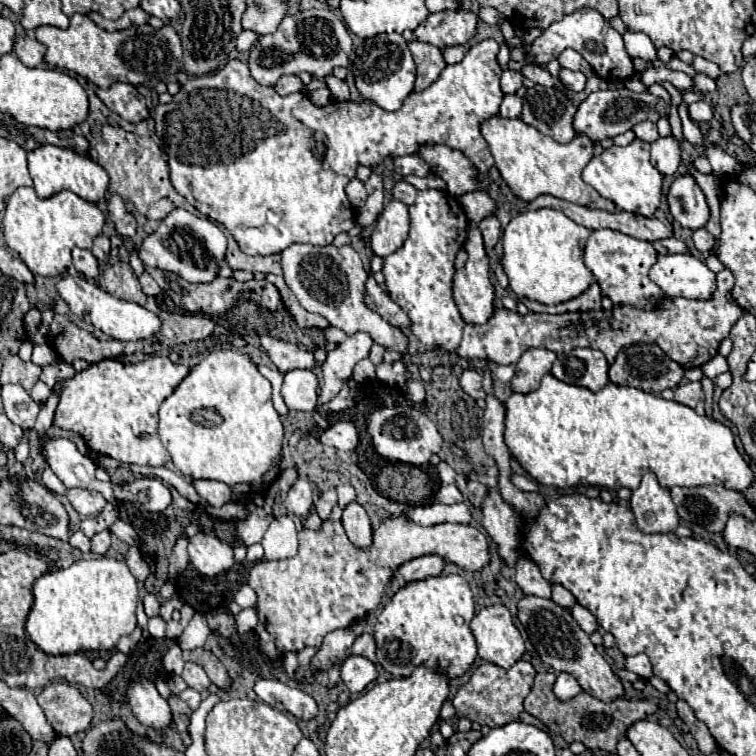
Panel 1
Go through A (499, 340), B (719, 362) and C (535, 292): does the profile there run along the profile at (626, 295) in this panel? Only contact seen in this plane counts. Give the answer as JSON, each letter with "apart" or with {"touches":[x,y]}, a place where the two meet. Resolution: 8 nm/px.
{"A":{"touches":[639,308]},"B":"apart","C":{"touches":[583,257]}}

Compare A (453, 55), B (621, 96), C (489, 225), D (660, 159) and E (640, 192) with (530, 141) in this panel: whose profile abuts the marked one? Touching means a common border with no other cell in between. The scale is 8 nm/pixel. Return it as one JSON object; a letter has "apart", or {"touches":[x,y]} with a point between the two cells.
{"A":"apart","B":{"touches":[586,136]},"C":"apart","D":"apart","E":{"touches":[594,188]}}

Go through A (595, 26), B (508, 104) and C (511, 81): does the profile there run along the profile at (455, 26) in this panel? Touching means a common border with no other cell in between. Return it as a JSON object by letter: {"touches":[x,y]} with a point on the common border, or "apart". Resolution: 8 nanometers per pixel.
{"A":"apart","B":"apart","C":"apart"}

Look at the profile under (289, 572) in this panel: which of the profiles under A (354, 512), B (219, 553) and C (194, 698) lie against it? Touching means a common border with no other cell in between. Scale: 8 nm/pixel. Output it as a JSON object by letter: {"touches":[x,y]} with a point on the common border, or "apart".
{"A":{"touches":[352,542]},"B":"apart","C":"apart"}

